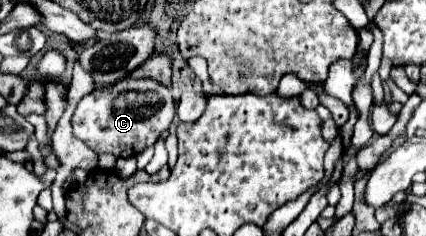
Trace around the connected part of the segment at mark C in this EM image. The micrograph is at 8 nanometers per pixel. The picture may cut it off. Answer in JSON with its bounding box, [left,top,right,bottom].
[72,79,174,157]

